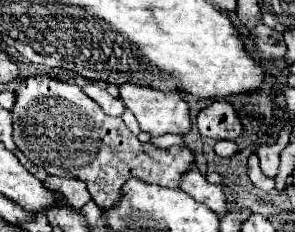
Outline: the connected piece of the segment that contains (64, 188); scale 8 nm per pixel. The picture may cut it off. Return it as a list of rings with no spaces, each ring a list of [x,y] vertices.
[[[49,176],[49,178],[45,180],[45,186],[47,186],[47,188],[53,188],[53,190],[59,190],[59,192],[69,200],[69,204],[71,204],[73,208],[77,208],[77,210],[81,210],[81,208],[91,200],[91,196],[89,196],[87,188],[83,186],[83,182],[73,180],[73,178],[69,180],[69,178]]]

